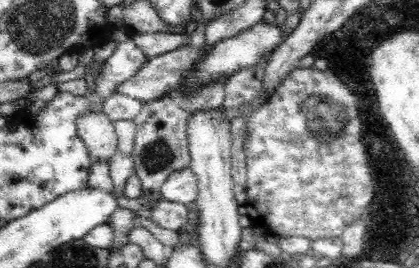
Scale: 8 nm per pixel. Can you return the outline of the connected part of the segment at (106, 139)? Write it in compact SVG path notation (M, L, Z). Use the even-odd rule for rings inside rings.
M85 113L77 119L77 133L88 149L91 158L111 163L117 145L114 123L107 115Z

